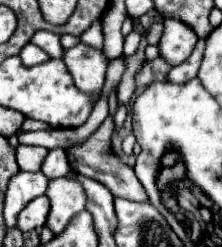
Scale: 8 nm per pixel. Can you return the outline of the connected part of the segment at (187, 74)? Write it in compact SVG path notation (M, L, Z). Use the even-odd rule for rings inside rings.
M200 38L194 52L190 54L188 60L184 60L182 64L178 64L176 68L170 70L170 82L176 82L176 84L184 84L188 80L192 80L200 68L200 60L202 60L202 54L204 54L204 40Z

